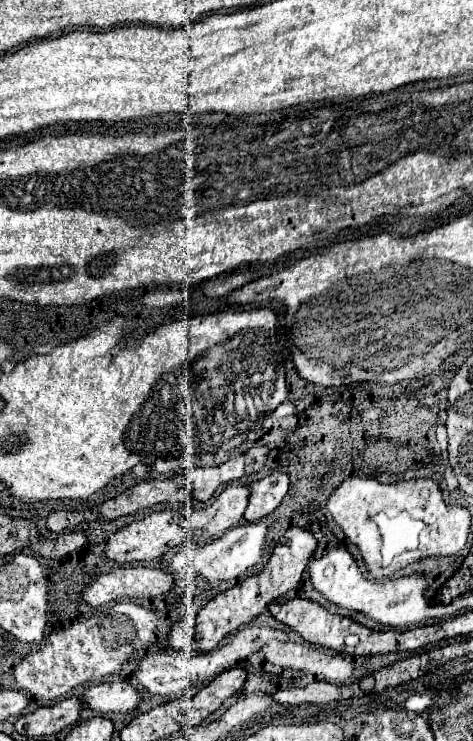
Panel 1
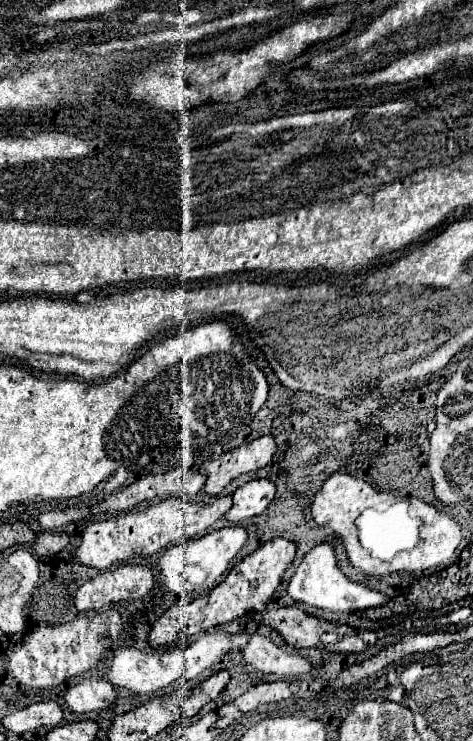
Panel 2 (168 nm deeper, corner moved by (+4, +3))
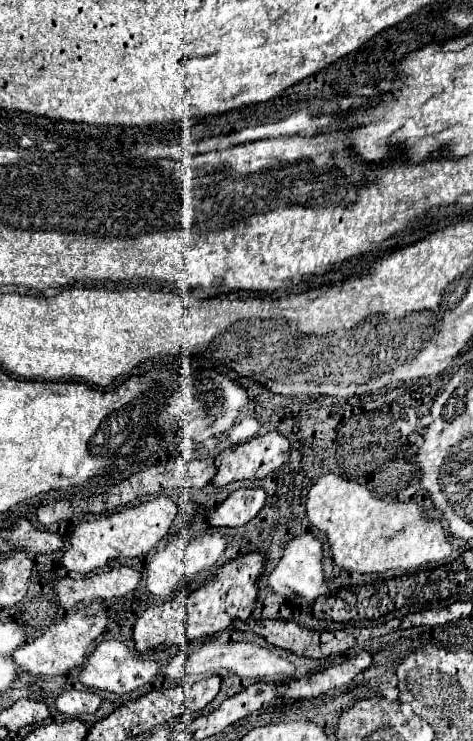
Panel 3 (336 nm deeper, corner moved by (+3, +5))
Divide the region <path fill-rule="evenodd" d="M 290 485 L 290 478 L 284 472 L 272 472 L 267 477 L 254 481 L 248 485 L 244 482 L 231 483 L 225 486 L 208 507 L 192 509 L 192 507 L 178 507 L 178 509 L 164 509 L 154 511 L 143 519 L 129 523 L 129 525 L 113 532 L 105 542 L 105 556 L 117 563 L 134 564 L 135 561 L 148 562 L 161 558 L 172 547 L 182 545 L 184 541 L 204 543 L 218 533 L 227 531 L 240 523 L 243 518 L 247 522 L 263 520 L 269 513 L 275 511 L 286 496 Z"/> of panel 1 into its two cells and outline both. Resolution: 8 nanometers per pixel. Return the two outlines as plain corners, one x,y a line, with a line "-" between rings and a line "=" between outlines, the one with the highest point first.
272,472
260,481
252,482
249,485
251,494
243,519
247,522
263,520
280,505
289,485
290,478
284,472
=
244,482
231,483
225,486
208,507
192,509
192,507
178,507
178,509
164,509
154,511
143,519
129,523
129,525
113,532
112,536
105,542
105,556
117,563
134,564
135,561
148,562
152,559
161,558
168,553
172,547
182,545
184,541
192,543
204,543
218,533
227,531
240,523
244,517
246,506
250,498
250,487

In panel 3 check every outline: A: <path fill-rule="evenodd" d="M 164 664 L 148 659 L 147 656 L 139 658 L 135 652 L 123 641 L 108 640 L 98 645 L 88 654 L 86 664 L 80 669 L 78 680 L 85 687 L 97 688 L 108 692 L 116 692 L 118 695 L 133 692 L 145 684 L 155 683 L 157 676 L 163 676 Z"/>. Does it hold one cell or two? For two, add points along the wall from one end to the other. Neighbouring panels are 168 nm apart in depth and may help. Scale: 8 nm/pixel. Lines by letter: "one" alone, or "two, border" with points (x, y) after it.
A: one

